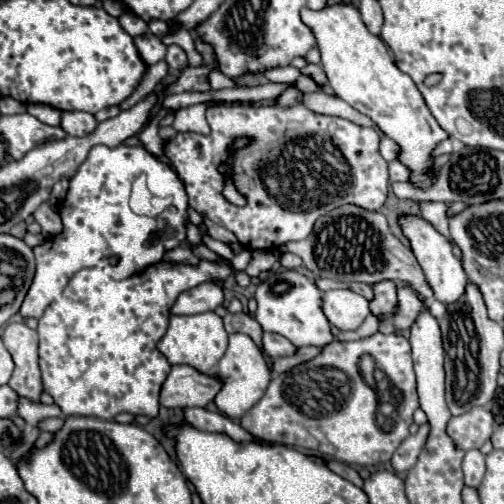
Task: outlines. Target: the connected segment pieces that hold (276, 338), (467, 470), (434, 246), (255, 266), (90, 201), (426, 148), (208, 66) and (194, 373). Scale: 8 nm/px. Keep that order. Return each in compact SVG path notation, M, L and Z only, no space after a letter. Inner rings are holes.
M264 332L262 342L264 342L264 352L266 352L268 356L272 356L272 358L294 356L296 350L298 350L288 338L284 338L284 336L280 336L280 334L272 334L272 332Z
M468 450L462 462L462 470L464 470L464 480L466 486L470 488L478 488L484 472L486 472L486 464L484 464L484 456L480 454L480 450Z
M398 216L398 224L402 228L402 234L408 238L410 248L418 260L418 264L422 266L428 282L432 282L434 288L434 298L440 302L456 302L456 298L460 298L460 294L464 292L464 286L468 284L466 272L462 262L452 254L452 244L446 236L442 236L428 220L424 220L422 216Z
M254 250L252 260L246 268L246 274L250 278L254 278L254 276L260 276L262 272L268 272L272 268L272 264L276 262L276 258L278 258L278 254L272 250Z
M94 146L80 166L80 170L70 180L68 194L60 204L60 216L64 222L64 232L60 236L48 238L42 246L34 248L36 254L36 276L24 298L20 314L40 318L46 306L62 294L66 282L82 268L98 266L102 260L110 256L118 256L120 262L110 266L114 278L128 278L128 274L136 274L136 270L144 270L152 262L160 262L168 248L180 246L186 240L186 208L188 198L184 192L184 184L158 156L150 154L144 146L126 146L118 148ZM138 174L148 174L148 184L156 188L170 186L174 194L174 204L158 218L138 216L130 210L130 188Z
M338 2L322 10L304 8L300 16L316 38L316 48L322 56L322 68L334 94L358 112L370 116L388 138L398 142L400 162L404 162L412 170L412 184L418 188L428 188L434 180L434 174L428 172L432 164L430 154L438 142L448 138L448 134L430 114L412 78L396 68L386 44L378 36L368 32L358 8L354 8L352 4Z
M216 54L208 56L202 66L186 66L180 72L178 80L166 88L166 94L174 94L174 92L208 92L210 90L208 76L210 76L212 70L218 70Z
M172 366L166 382L162 384L160 404L166 408L206 408L222 390L216 376L202 374L192 366Z

